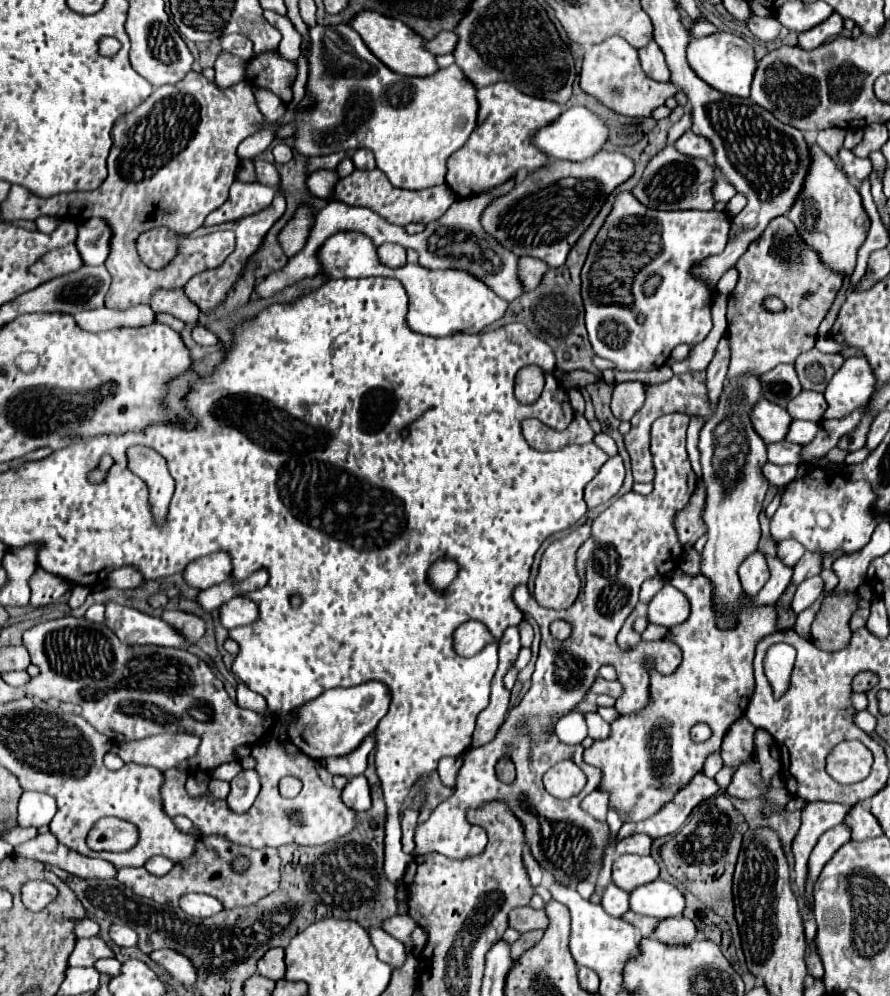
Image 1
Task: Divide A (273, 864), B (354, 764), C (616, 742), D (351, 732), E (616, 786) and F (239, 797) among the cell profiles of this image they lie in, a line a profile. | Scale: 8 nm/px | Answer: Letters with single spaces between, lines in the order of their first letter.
A
B
C E
D
F

